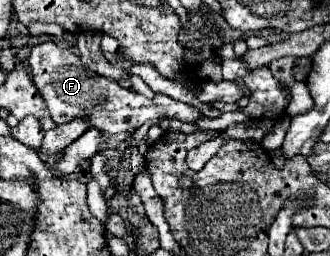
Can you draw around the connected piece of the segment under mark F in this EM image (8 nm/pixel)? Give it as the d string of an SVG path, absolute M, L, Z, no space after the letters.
M46 41L36 47L32 47L30 53L30 73L32 81L38 87L40 95L44 97L48 111L54 119L54 123L62 125L72 119L88 117L90 127L96 127L102 133L122 133L130 127L140 127L146 121L152 121L160 115L176 117L180 121L194 121L202 113L186 103L180 103L168 95L156 95L154 99L146 99L144 95L120 87L114 79L102 77L94 71L88 71L76 51L68 43L54 43Z

